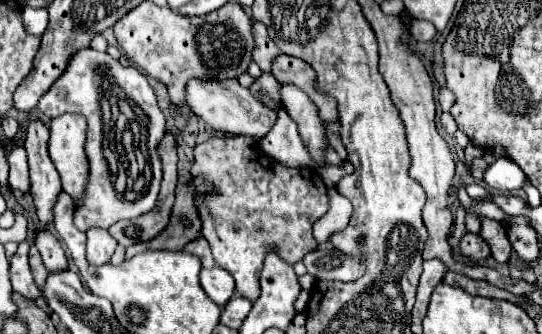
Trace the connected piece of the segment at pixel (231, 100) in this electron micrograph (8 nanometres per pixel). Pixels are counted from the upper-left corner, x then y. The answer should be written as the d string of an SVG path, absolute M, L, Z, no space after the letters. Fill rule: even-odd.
M237 78L231 80L189 80L185 88L187 106L203 118L203 122L215 130L227 132L227 134L247 134L247 136L265 136L277 120L275 110L261 104L257 96L251 94L251 90L243 88Z

